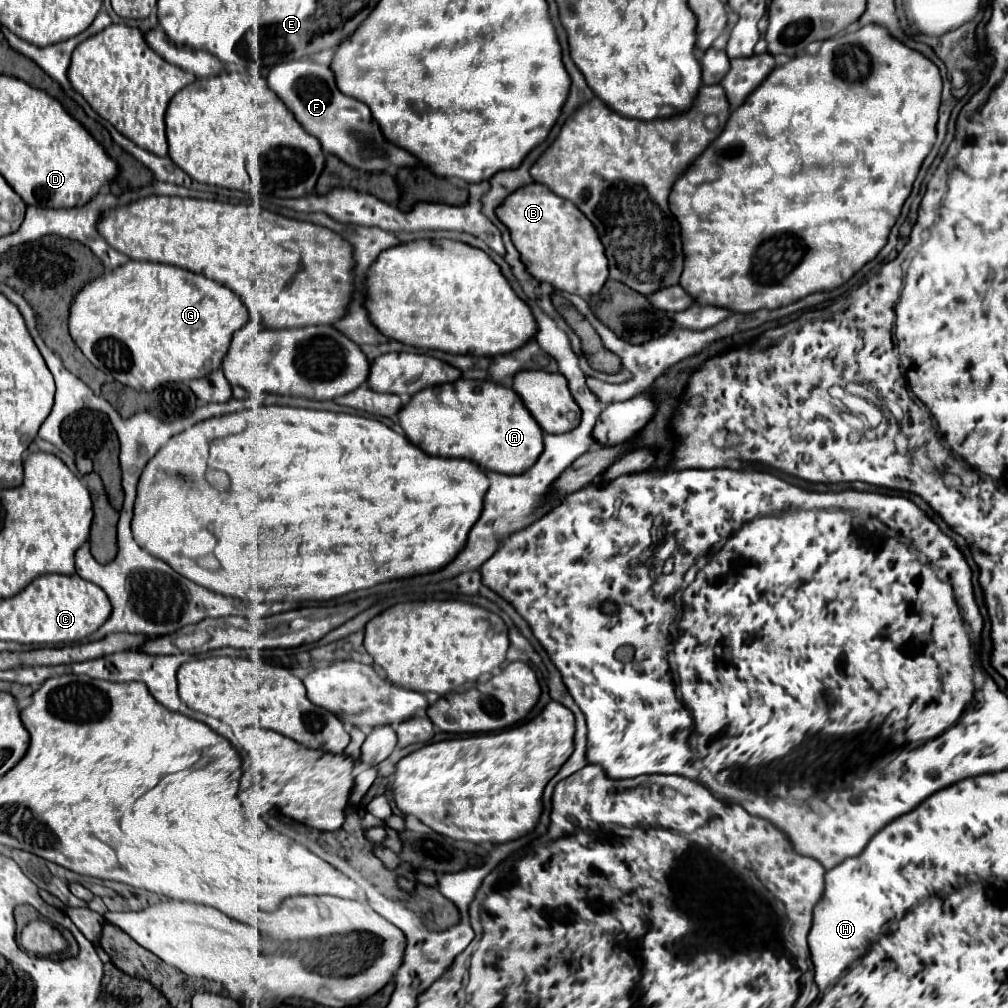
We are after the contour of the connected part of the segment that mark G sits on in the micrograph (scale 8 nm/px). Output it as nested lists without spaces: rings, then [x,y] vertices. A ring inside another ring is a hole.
[[[127,261],[125,265],[119,265],[117,269],[107,271],[101,277],[89,281],[89,285],[81,287],[81,291],[73,297],[73,303],[71,303],[71,309],[69,309],[69,333],[71,333],[71,339],[75,341],[75,345],[81,349],[81,353],[97,369],[101,369],[103,373],[109,373],[115,381],[119,381],[119,383],[123,383],[127,387],[133,387],[135,391],[153,391],[161,383],[169,383],[169,381],[199,379],[199,377],[205,377],[207,373],[219,369],[221,367],[221,359],[227,355],[227,349],[229,349],[233,333],[239,327],[243,327],[247,321],[249,321],[249,311],[245,309],[241,299],[237,299],[235,293],[229,287],[225,287],[225,285],[213,281],[213,279],[207,279],[205,275],[199,275],[199,273],[193,273],[193,271],[185,271],[181,267],[163,265],[163,263],[149,263],[149,261],[147,263],[145,261]]]

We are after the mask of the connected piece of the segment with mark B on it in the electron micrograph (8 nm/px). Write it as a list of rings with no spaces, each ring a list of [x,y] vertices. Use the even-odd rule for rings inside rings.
[[[529,183],[505,197],[495,213],[499,221],[509,227],[513,245],[535,279],[585,299],[601,291],[609,277],[605,249],[591,221],[571,201],[553,195],[553,191],[541,183]]]

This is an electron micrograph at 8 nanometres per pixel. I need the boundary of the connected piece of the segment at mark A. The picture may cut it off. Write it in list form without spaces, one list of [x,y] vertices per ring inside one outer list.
[[[457,379],[449,385],[421,389],[399,413],[399,423],[413,445],[439,457],[465,457],[481,469],[523,473],[543,449],[543,429],[523,405],[521,397],[501,383]]]

